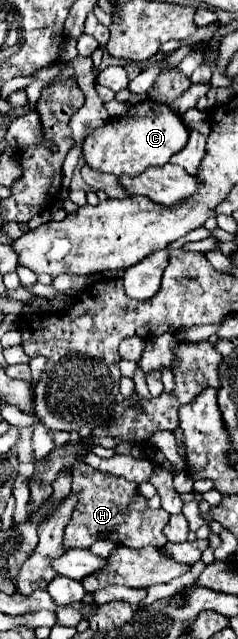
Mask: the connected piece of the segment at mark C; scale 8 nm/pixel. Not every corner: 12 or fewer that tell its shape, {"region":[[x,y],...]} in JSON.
{"region":[[165,104],[137,106],[93,130],[95,172],[137,176],[189,140]]}

